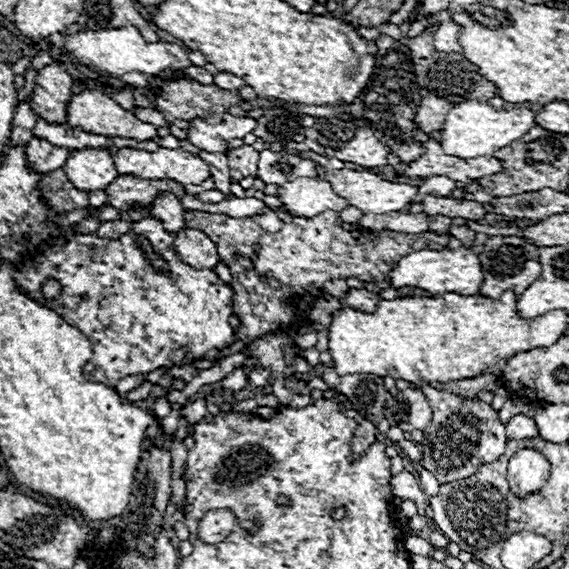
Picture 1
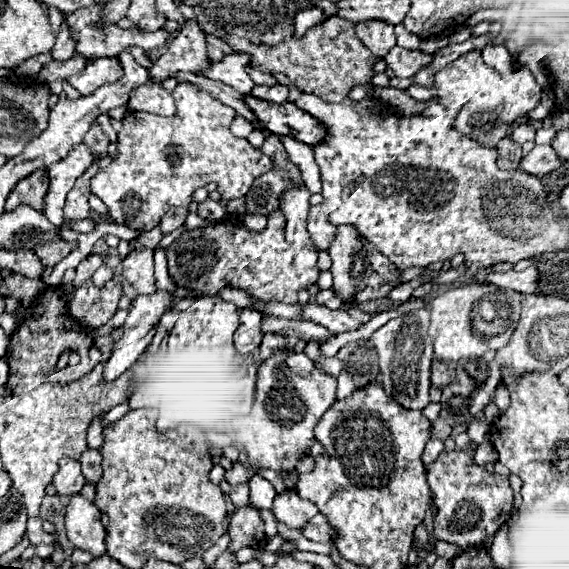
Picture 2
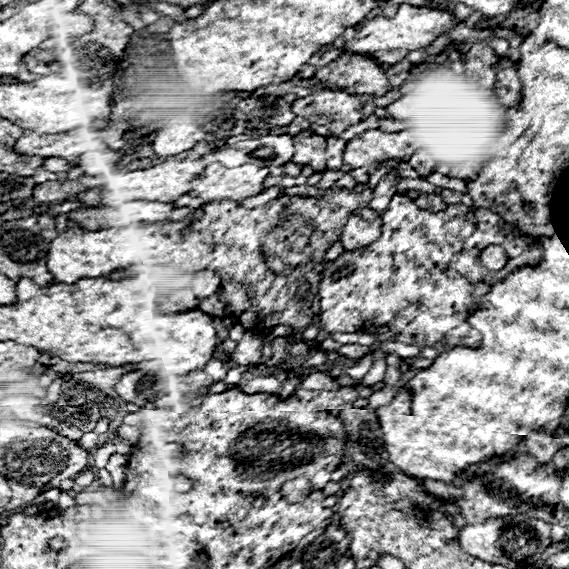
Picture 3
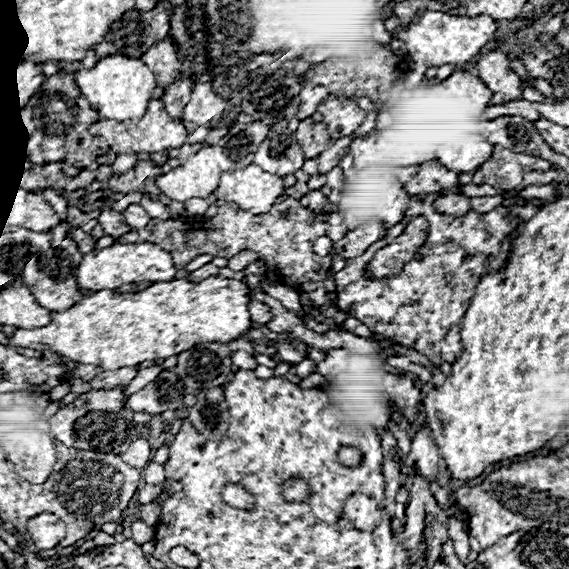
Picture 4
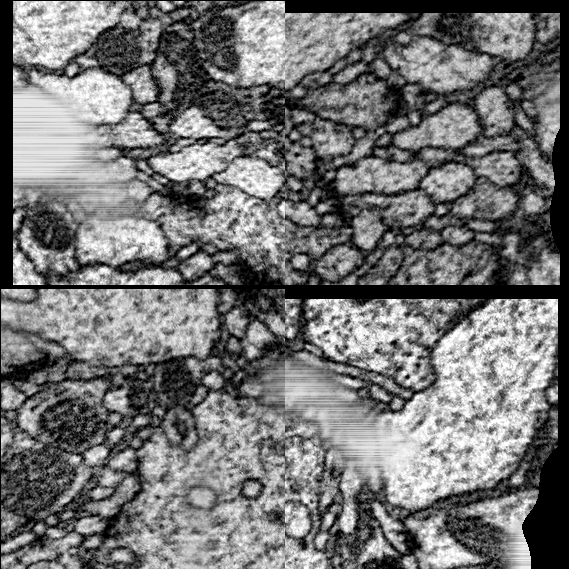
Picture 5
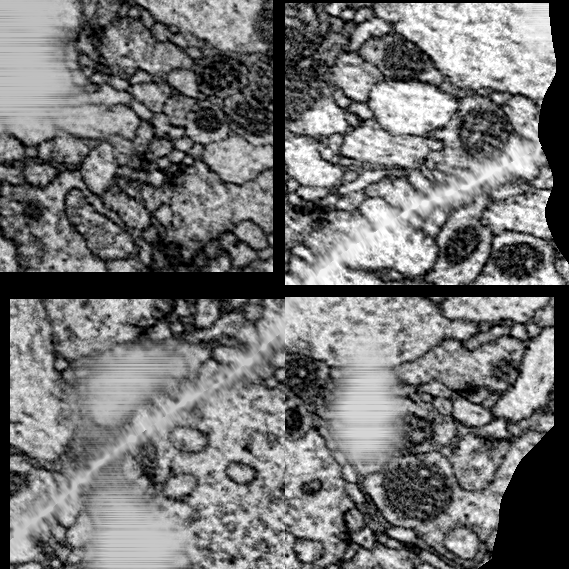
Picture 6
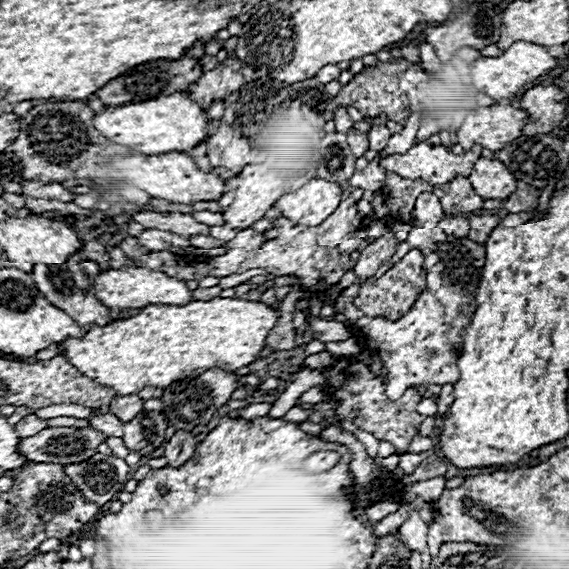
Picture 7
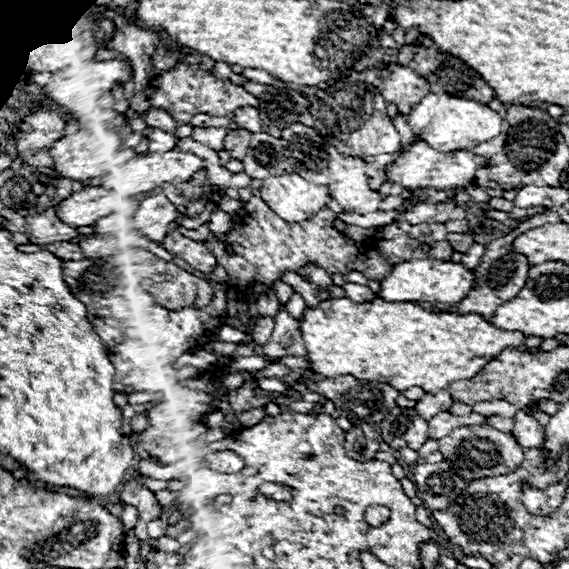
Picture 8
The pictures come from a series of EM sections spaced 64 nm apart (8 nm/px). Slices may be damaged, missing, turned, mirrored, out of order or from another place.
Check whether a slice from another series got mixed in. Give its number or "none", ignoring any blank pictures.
2

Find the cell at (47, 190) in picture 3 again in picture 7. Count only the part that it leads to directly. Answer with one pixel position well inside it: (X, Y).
(183, 225)

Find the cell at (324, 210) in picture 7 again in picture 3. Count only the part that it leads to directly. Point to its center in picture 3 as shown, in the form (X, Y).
(242, 182)

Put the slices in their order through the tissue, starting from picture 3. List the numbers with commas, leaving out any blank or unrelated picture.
3, 1, 5, 4, 6, 8, 7

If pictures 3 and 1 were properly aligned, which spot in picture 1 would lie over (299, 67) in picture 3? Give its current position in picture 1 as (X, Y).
(252, 88)

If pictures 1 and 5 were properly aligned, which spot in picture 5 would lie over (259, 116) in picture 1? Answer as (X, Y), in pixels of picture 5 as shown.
(287, 114)

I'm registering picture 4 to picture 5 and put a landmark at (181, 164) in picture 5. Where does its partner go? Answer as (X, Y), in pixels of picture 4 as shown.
(179, 181)

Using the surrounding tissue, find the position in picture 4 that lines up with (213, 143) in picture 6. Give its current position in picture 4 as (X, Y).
(277, 174)

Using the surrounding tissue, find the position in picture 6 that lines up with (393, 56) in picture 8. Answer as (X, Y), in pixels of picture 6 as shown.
(339, 43)

